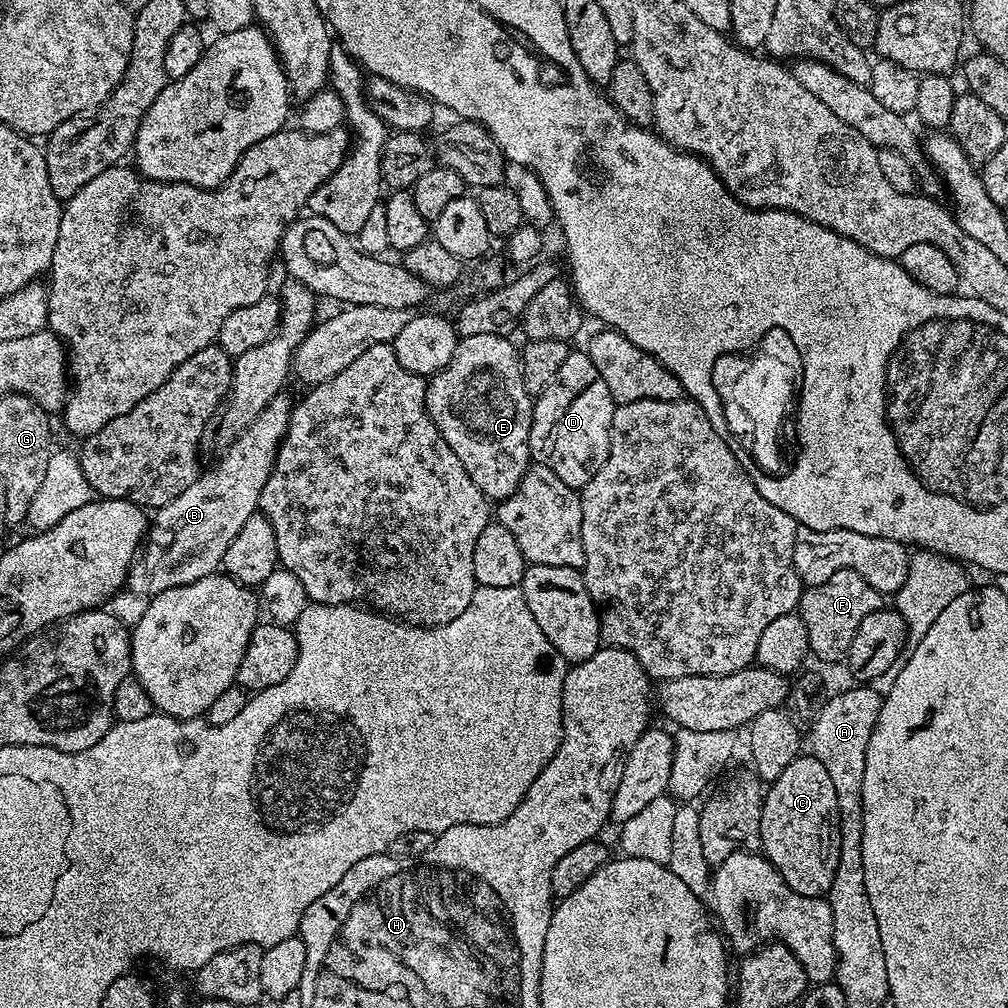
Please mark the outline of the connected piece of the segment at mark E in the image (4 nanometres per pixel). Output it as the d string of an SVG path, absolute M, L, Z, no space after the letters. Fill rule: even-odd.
M498 334L463 337L456 345L454 358L450 358L442 371L427 381L428 393L424 399L424 408L434 426L438 426L442 438L446 438L446 446L458 454L458 462L466 466L466 474L470 474L474 486L478 486L478 490L482 490L482 494L492 502L510 498L510 494L518 490L532 460L530 426L534 400L522 382L520 352L512 342L509 337Z

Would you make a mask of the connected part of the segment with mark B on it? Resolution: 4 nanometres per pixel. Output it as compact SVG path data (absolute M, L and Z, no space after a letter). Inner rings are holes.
M281 394L269 402L266 410L227 445L228 450L216 468L201 471L199 478L186 486L174 502L155 509L142 555L133 561L128 572L128 590L151 598L219 571L226 550L230 550L230 542L234 542L238 530L246 526L246 518L257 515L262 486L266 486L266 478L270 478L276 455L288 432L288 417L294 411L294 405L286 397Z

